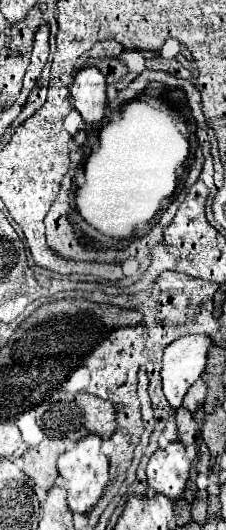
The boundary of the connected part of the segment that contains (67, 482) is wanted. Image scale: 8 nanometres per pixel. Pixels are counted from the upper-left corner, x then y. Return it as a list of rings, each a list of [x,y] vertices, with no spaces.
[[[88,435],[76,441],[72,449],[64,451],[58,457],[58,473],[61,479],[56,479],[55,484],[66,489],[68,507],[74,513],[88,513],[102,497],[104,487],[108,483],[108,457],[100,451],[100,443],[100,437]]]

